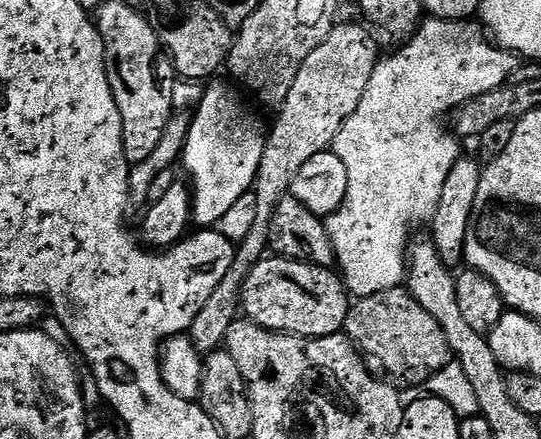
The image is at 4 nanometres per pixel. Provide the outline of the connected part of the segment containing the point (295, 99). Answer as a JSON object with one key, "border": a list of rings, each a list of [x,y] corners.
{"border":[[[340,22],[333,27],[326,40],[303,61],[289,95],[279,107],[274,126],[265,137],[262,161],[253,182],[254,223],[245,238],[237,243],[230,270],[217,288],[214,288],[213,295],[206,300],[202,311],[198,312],[188,333],[196,351],[201,354],[209,354],[219,349],[225,343],[230,327],[237,321],[241,288],[250,271],[263,261],[269,249],[269,222],[273,218],[273,208],[291,191],[294,176],[298,174],[302,164],[306,164],[313,156],[325,153],[331,147],[342,124],[353,114],[355,108],[358,108],[359,100],[362,100],[374,68],[379,62],[380,52],[376,44],[377,39],[373,35],[368,36],[369,31],[365,25],[358,24]]]}

